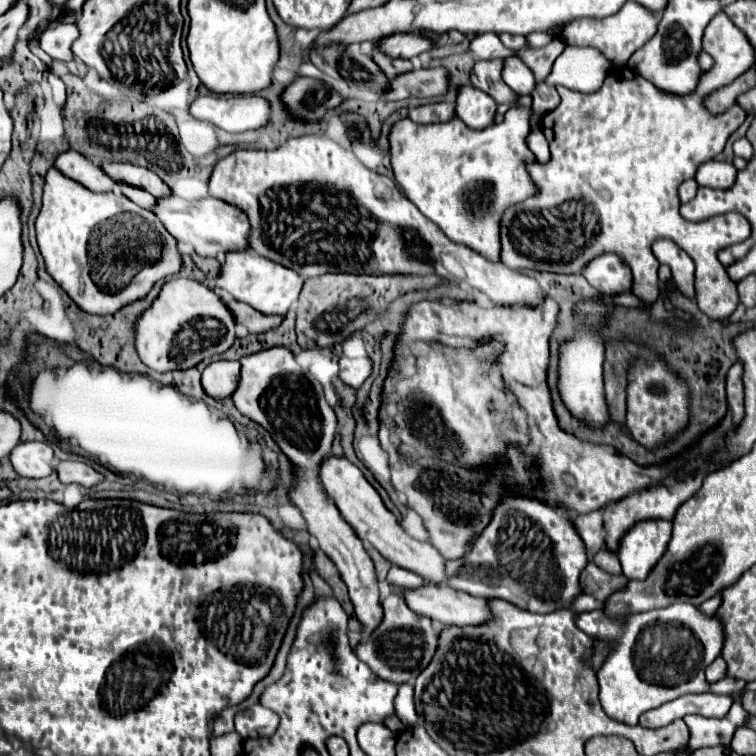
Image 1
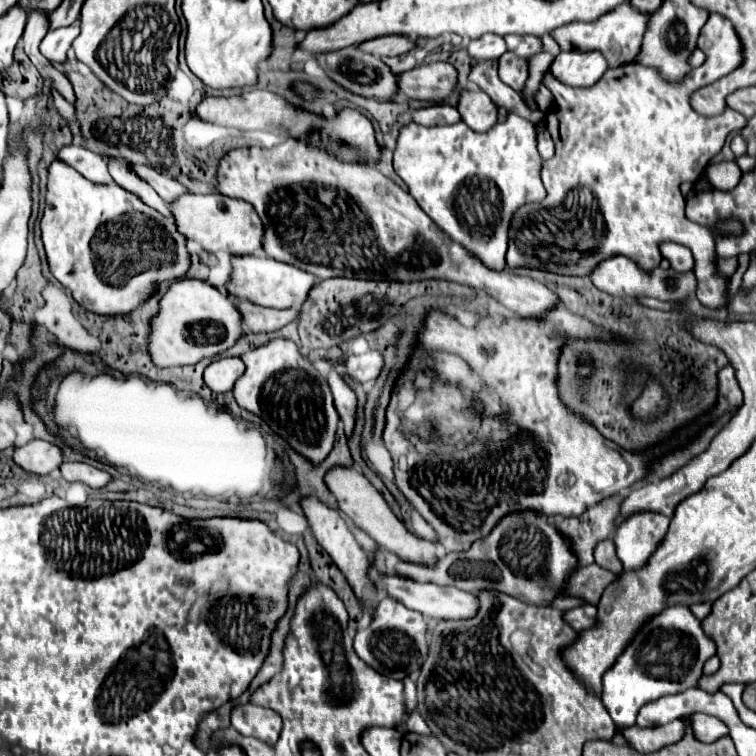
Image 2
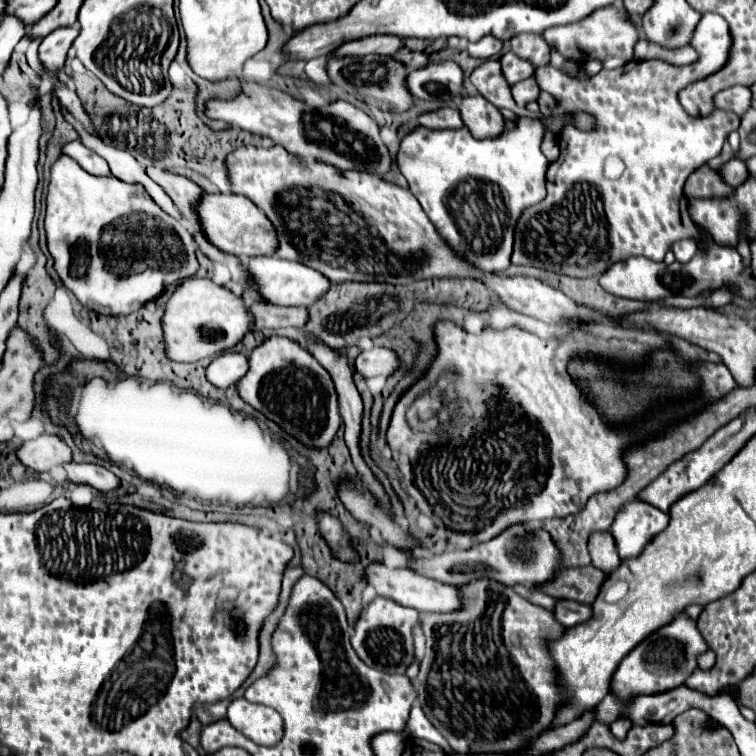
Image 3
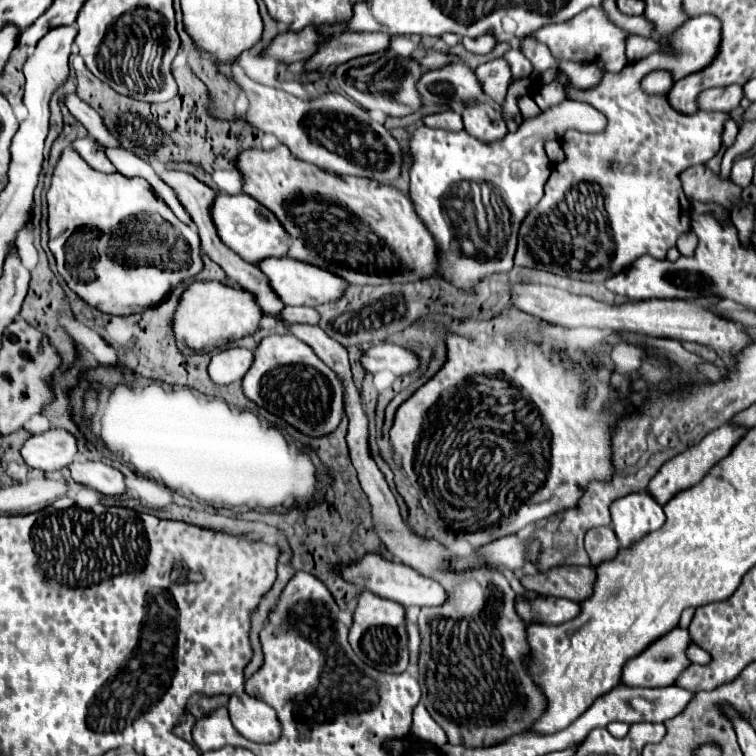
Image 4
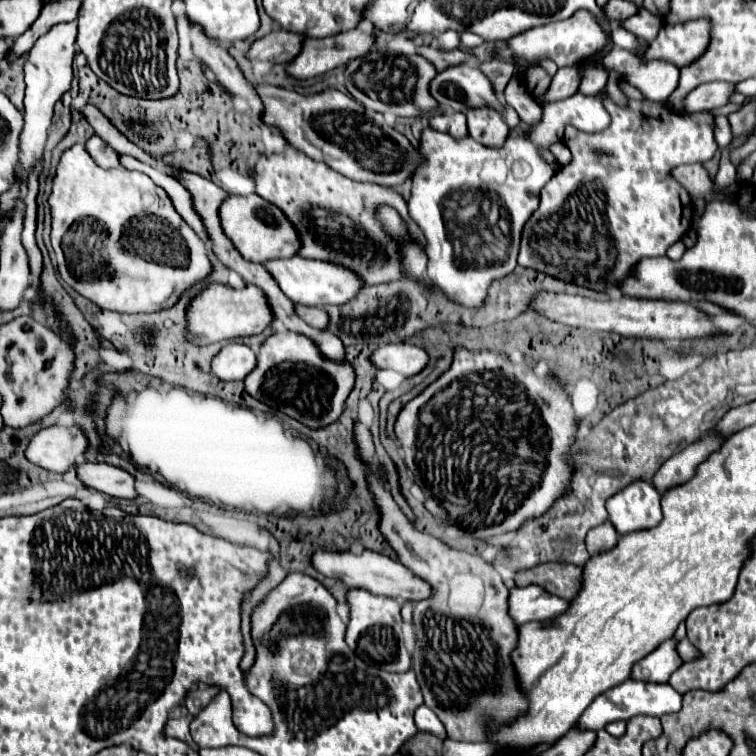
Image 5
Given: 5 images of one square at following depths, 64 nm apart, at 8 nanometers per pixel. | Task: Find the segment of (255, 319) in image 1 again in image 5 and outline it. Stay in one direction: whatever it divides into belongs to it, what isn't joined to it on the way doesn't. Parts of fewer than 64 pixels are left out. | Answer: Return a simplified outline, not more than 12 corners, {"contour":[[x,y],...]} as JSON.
{"contour":[[294,306],[294,312],[310,326],[324,328],[328,314],[322,308]]}

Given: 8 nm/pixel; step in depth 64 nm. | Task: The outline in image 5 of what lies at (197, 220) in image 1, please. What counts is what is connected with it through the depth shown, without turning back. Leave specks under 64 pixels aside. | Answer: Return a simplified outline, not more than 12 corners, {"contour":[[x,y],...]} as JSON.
{"contour":[[256,194],[226,196],[222,230],[250,262],[288,258],[300,238]]}

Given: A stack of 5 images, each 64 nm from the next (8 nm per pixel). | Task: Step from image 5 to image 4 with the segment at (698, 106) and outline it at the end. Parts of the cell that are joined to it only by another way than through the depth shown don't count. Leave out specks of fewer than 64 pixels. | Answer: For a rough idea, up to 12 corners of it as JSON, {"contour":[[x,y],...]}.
{"contour":[[740,84],[710,88],[700,94],[702,110],[740,108]]}

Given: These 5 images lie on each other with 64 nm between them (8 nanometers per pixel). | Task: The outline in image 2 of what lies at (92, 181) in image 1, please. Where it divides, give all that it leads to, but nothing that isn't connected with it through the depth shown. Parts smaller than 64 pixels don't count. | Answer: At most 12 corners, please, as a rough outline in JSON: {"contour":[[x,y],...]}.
{"contour":[[76,144],[64,146],[58,160],[94,184],[114,182],[98,154]]}

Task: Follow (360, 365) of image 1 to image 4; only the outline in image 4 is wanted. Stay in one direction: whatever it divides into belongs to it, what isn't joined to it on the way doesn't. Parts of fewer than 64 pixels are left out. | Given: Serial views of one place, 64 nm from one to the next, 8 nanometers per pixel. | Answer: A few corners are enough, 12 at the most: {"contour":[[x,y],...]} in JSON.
{"contour":[[396,344],[372,346],[362,358],[368,374],[396,376],[418,368],[418,356]]}

